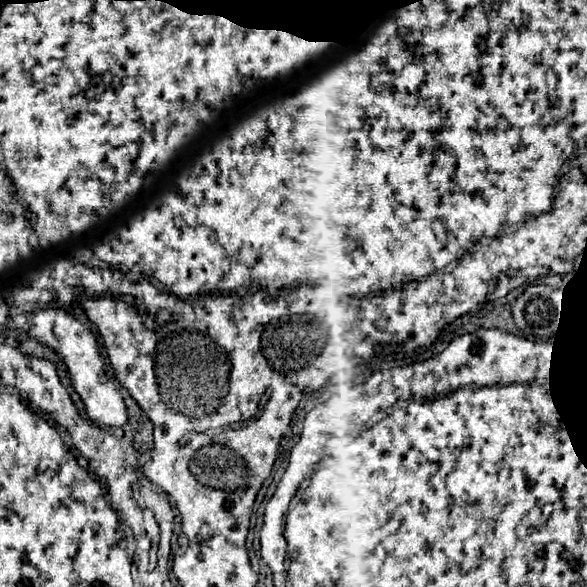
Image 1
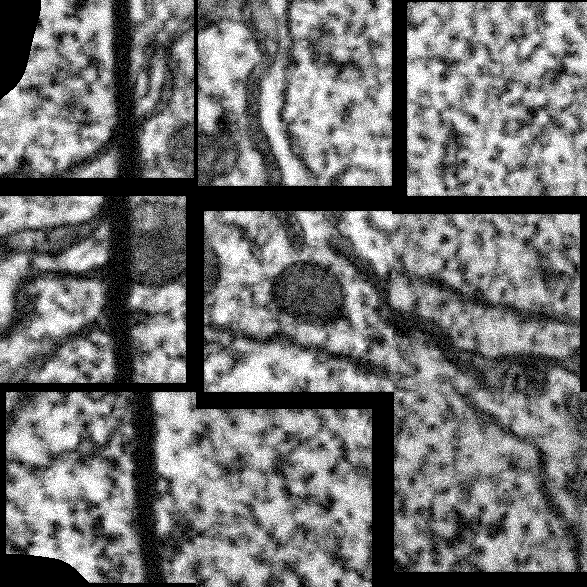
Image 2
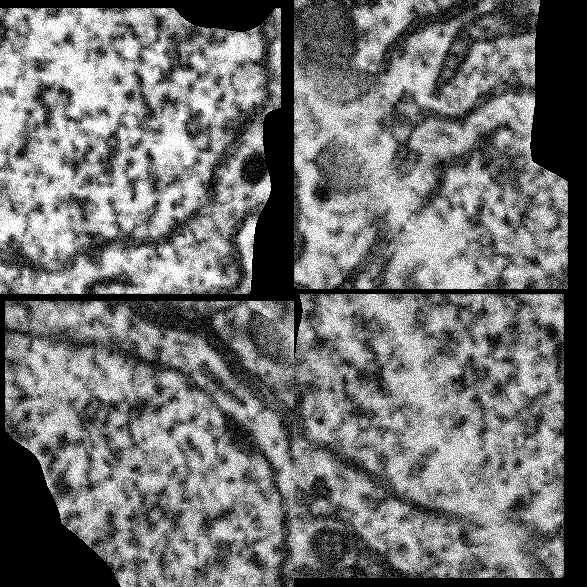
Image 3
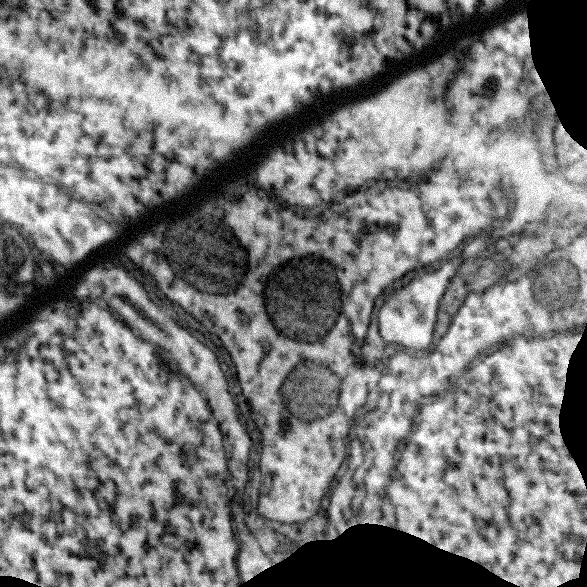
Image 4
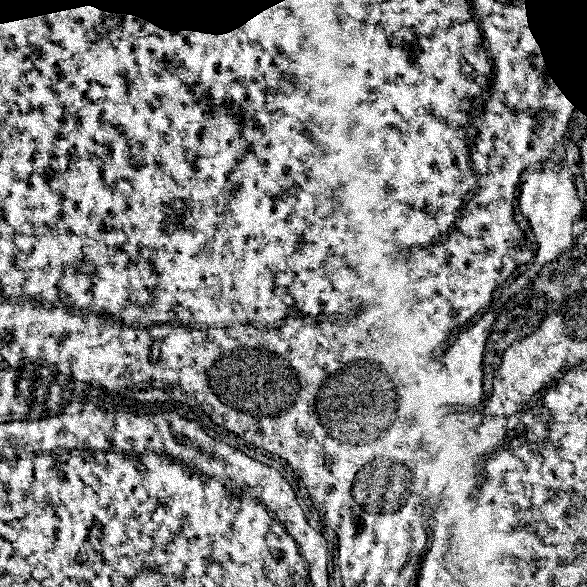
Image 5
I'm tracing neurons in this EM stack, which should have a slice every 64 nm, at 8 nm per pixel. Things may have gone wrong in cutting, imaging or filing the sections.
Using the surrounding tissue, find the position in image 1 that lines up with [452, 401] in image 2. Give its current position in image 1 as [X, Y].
[453, 245]

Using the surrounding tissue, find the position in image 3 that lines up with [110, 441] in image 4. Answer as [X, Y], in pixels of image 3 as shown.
[174, 504]

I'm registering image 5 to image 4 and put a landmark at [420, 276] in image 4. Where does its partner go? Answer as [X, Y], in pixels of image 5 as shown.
[457, 336]

